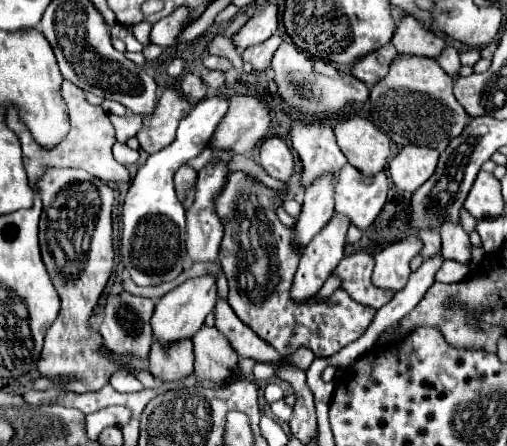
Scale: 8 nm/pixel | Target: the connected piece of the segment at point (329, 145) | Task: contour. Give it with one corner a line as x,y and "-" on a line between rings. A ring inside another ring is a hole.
329,123
291,127
291,143
301,159
303,189
307,189
309,183
315,183
321,175
333,173
337,177
341,167
347,163
345,155
335,143

